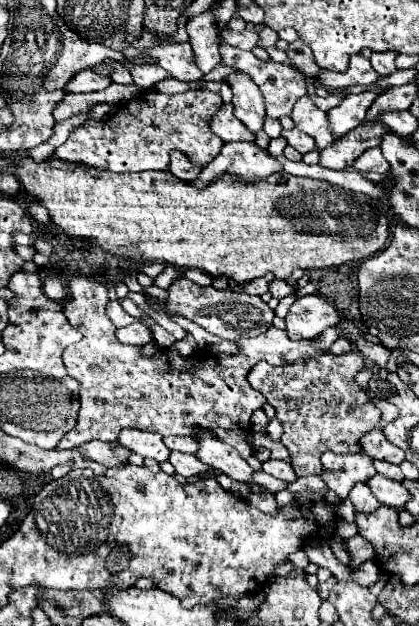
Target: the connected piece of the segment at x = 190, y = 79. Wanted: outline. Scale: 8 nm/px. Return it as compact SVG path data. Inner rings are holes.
M165 43L165 45L157 45L153 49L145 49L139 51L134 47L121 51L125 57L131 55L155 55L155 59L159 59L157 65L161 65L163 69L167 69L175 79L185 81L185 83L203 83L203 71L199 71L199 67L195 65L195 55L189 43Z

